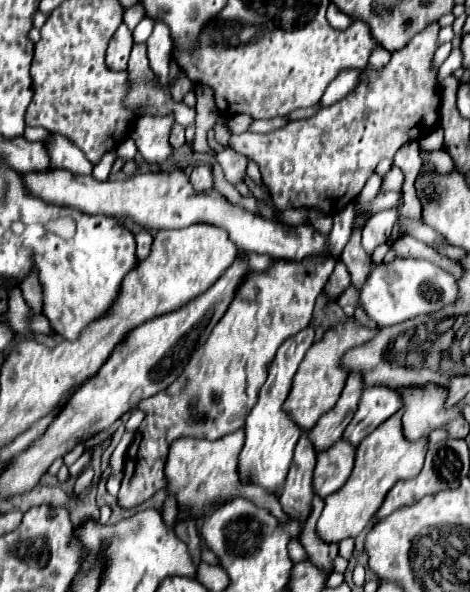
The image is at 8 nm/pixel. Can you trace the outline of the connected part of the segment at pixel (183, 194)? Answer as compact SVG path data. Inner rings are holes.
M46 169L46 171L30 171L22 173L22 183L28 193L44 199L46 203L72 207L90 215L112 215L118 219L130 217L134 223L142 225L144 229L182 229L194 223L208 223L228 231L230 239L234 239L238 249L266 253L276 259L290 259L298 261L306 255L332 255L334 259L340 257L344 245L348 243L354 219L354 205L348 203L342 211L338 211L338 221L330 233L324 237L316 233L310 225L286 225L280 221L270 221L260 215L254 215L240 205L230 203L218 191L202 191L196 193L190 185L186 173L138 173L122 181L96 181L92 175L74 175L72 171L64 169Z

